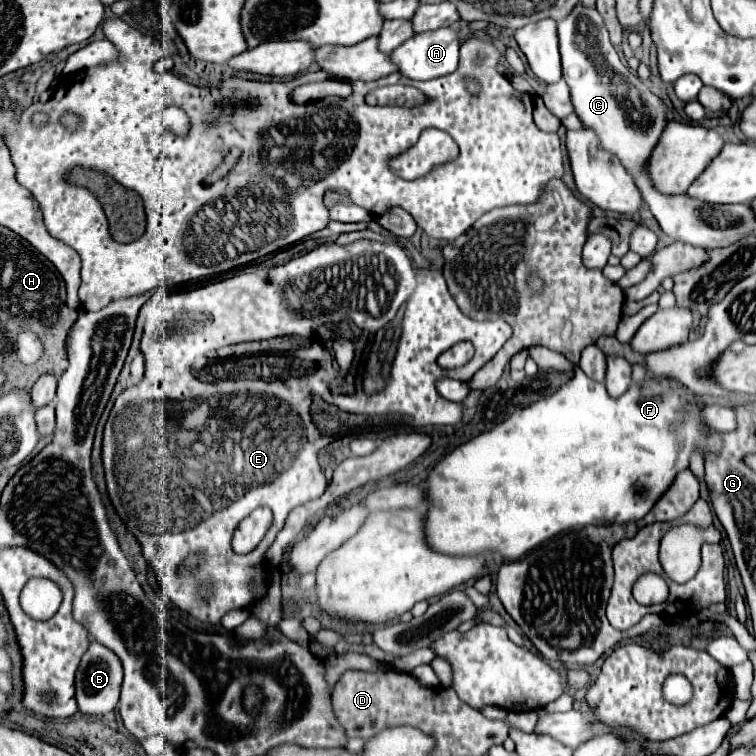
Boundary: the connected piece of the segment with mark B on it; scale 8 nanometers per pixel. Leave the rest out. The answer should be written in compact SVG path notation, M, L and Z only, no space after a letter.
M92 642L88 652L82 656L82 662L76 672L76 700L80 712L90 716L104 716L108 712L114 712L120 698L120 686L122 686L122 664L118 656L100 642Z

